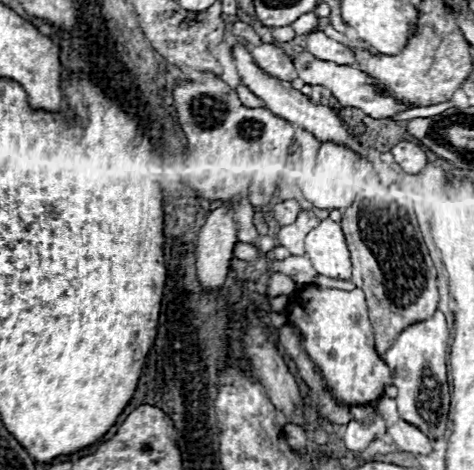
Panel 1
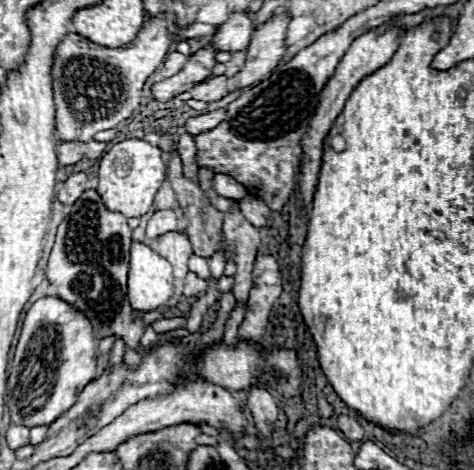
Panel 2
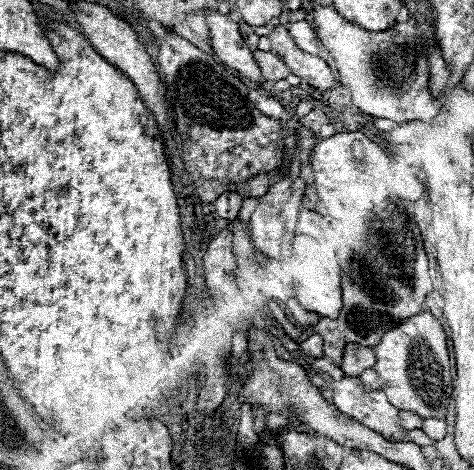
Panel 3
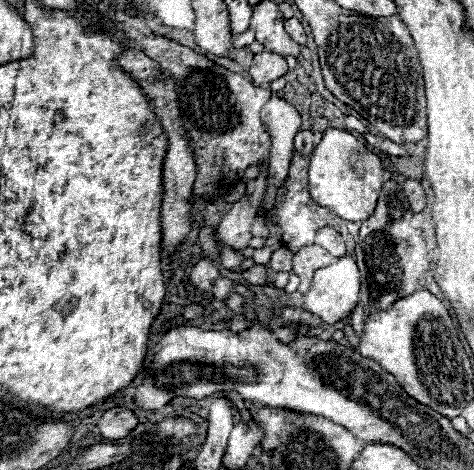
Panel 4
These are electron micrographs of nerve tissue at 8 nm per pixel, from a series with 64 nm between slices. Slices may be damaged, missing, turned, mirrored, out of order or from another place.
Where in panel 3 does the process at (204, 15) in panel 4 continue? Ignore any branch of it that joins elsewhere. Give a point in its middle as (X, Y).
(227, 42)

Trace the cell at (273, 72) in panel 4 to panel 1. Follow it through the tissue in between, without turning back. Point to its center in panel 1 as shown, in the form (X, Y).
(270, 58)

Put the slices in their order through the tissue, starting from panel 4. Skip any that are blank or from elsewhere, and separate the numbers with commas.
4, 2, 3, 1

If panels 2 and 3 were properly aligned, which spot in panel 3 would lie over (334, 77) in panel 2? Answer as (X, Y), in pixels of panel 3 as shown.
(155, 67)

